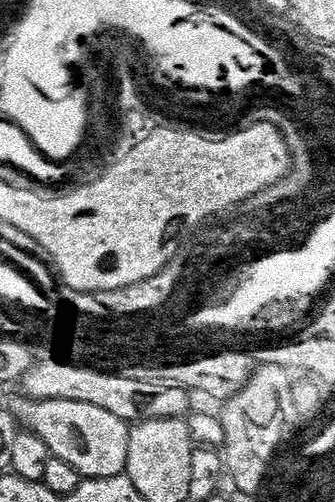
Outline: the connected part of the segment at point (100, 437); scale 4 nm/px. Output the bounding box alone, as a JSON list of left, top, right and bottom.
[18,397,130,479]

